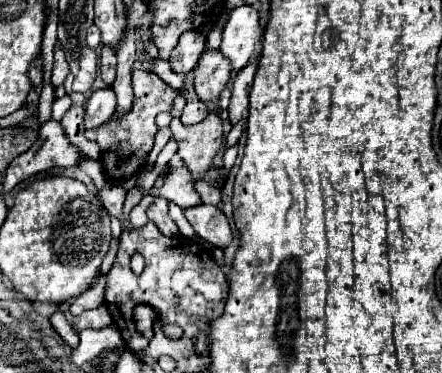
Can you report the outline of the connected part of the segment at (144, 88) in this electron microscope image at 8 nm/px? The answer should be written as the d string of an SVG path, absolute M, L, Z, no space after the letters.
M133 71L133 89L135 89L135 101L131 111L127 111L121 117L113 117L105 125L85 131L85 137L101 147L101 163L111 183L119 183L125 177L137 175L141 167L145 167L145 161L149 157L157 133L155 117L161 111L171 111L171 103L177 97L177 91L151 71Z

